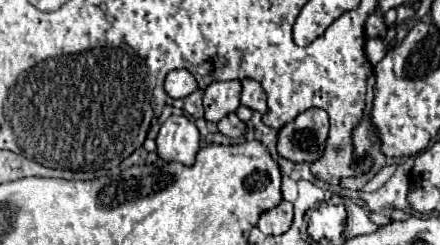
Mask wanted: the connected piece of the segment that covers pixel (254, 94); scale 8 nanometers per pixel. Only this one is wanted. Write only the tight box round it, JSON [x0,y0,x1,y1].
[241,80,267,114]

